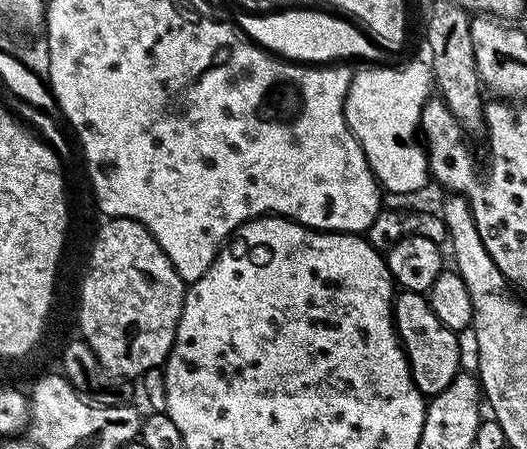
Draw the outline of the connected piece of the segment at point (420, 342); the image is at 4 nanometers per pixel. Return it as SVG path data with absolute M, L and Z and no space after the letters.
M403 290L394 297L394 326L402 344L403 352L407 358L407 364L411 368L411 381L417 386L417 390L424 398L430 398L441 394L453 382L453 378L460 375L459 368L459 340L460 337L453 330L449 330L433 314L431 304L426 295L421 292Z

